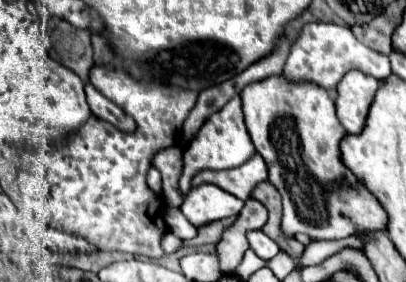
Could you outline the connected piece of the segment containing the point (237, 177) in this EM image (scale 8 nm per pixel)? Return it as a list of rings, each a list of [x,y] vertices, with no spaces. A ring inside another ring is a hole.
[[[254,154],[246,164],[232,168],[232,170],[203,170],[192,178],[192,188],[200,186],[200,184],[214,184],[222,190],[226,190],[228,194],[246,200],[252,192],[252,188],[260,182],[264,182],[268,178],[268,170],[266,164],[262,160],[260,154]]]

